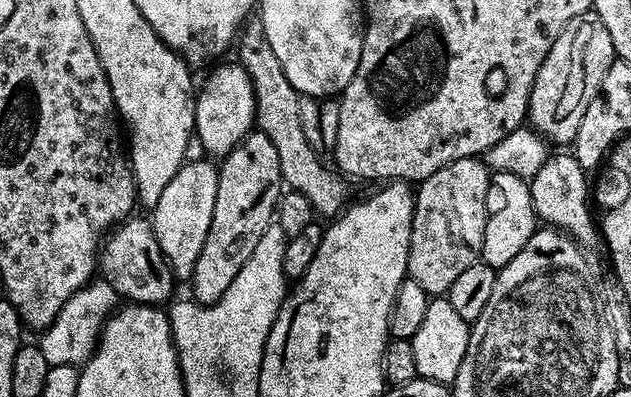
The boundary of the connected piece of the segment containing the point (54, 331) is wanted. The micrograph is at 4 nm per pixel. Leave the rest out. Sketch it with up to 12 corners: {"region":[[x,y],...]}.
{"region":[[85,285],[41,330],[51,365],[90,360],[118,292]]}

